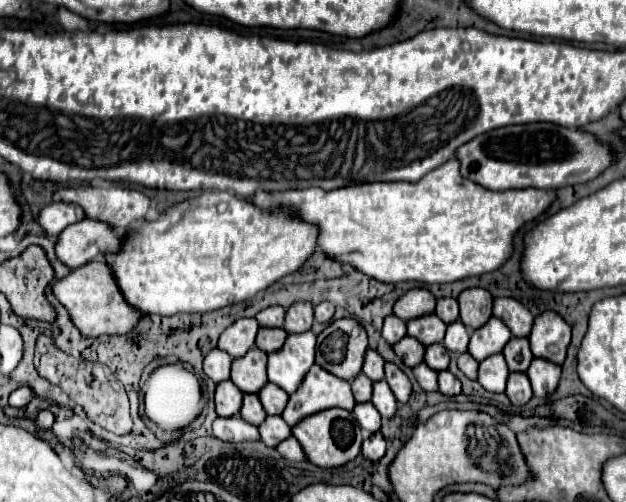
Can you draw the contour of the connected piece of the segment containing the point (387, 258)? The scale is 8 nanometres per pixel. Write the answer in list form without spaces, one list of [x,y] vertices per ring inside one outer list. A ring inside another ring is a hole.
[[[458,158],[448,160],[434,172],[428,172],[418,182],[374,182],[374,184],[358,184],[346,186],[338,190],[324,192],[322,188],[310,190],[294,190],[294,192],[278,192],[276,196],[266,196],[266,192],[258,192],[252,202],[260,208],[288,204],[294,206],[296,212],[314,224],[320,224],[318,248],[336,258],[342,264],[352,264],[356,270],[386,282],[426,282],[426,284],[444,284],[456,282],[468,276],[480,276],[486,272],[494,272],[504,266],[514,254],[514,234],[526,224],[542,216],[550,204],[556,200],[556,190],[504,190],[494,192],[486,190],[472,180],[466,180],[460,174]]]

